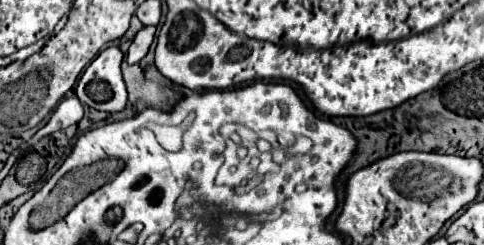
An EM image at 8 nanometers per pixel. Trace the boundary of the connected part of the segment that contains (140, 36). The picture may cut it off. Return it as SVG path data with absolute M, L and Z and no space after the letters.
M143 26L143 28L135 34L135 38L133 38L131 46L129 46L127 62L129 62L129 64L137 64L141 58L145 58L149 46L153 44L153 38L155 38L155 26Z

